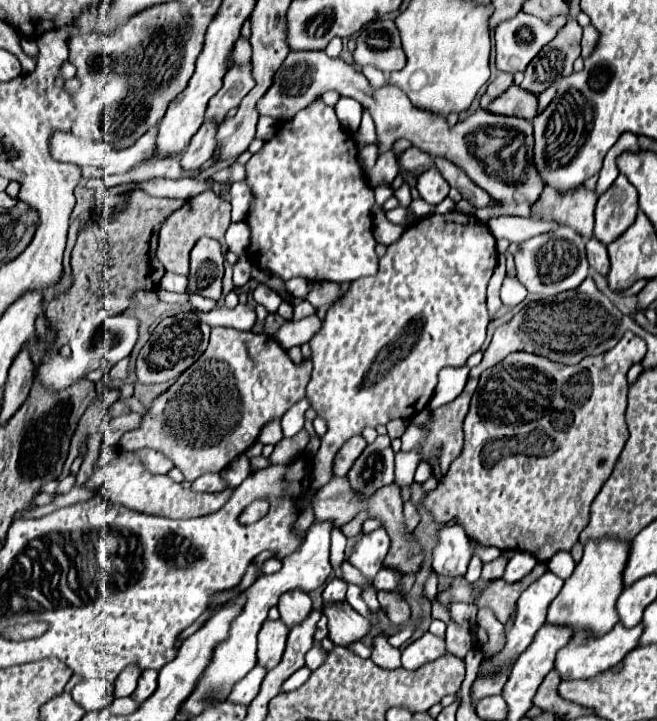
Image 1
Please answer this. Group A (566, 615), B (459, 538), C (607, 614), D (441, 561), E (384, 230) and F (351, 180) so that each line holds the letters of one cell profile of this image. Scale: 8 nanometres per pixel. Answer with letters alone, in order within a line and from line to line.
A C
B D
E
F

